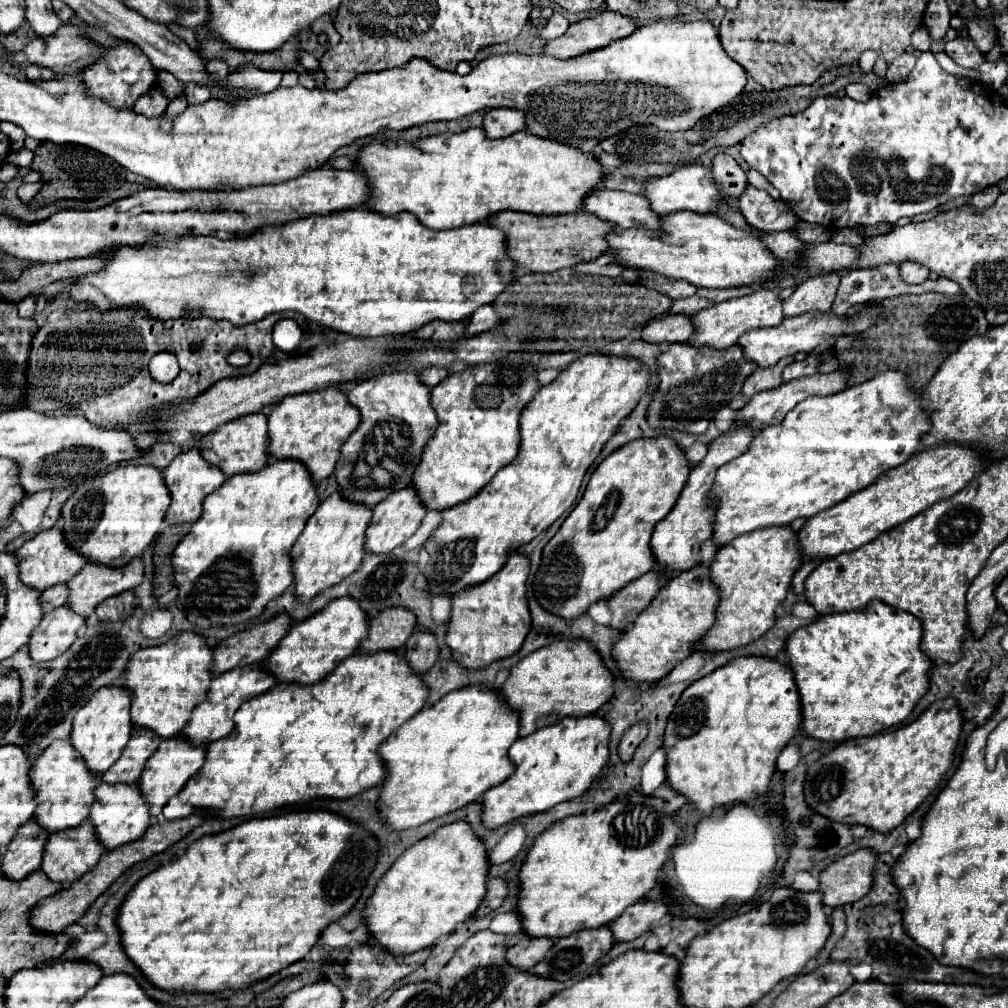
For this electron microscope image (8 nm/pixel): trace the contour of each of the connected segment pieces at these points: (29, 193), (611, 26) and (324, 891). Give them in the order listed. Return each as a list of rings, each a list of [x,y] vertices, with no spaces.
[[[35,182],[35,183],[23,183],[23,185],[19,185],[19,189],[17,189],[18,197],[24,202],[29,203],[37,193],[39,193],[39,189],[43,186],[43,182]]]
[[[603,11],[597,17],[573,23],[563,37],[549,41],[543,53],[559,59],[577,57],[607,47],[617,39],[629,37],[635,29],[637,25],[629,17],[623,17],[615,11]]]
[[[291,811],[277,817],[265,817],[265,819],[251,819],[245,821],[229,831],[207,835],[197,839],[187,847],[187,851],[169,865],[163,865],[149,873],[147,877],[139,879],[139,883],[127,893],[125,901],[121,903],[117,911],[115,925],[121,933],[121,947],[125,955],[135,963],[135,967],[143,973],[143,977],[155,985],[161,991],[169,993],[217,993],[225,989],[247,989],[259,981],[265,981],[267,977],[279,973],[281,969],[289,967],[291,963],[301,961],[311,947],[319,941],[321,931],[343,917],[353,903],[359,899],[361,889],[369,873],[373,871],[373,861],[377,861],[377,839],[371,837],[363,827],[337,817],[329,811]]]

